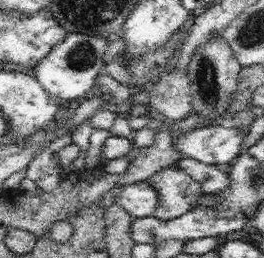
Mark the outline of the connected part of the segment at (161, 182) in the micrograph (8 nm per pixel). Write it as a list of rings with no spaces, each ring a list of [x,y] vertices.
[[[179,163],[158,170],[154,176],[151,176],[151,179],[154,186],[159,190],[161,200],[160,208],[153,215],[153,218],[158,219],[158,221],[166,222],[179,218],[201,200],[200,183],[189,172],[186,172],[186,169],[182,168]]]

